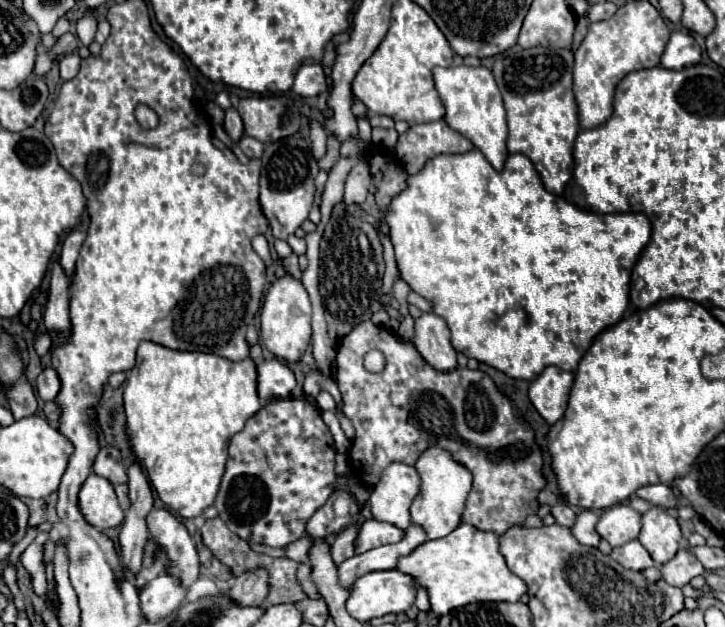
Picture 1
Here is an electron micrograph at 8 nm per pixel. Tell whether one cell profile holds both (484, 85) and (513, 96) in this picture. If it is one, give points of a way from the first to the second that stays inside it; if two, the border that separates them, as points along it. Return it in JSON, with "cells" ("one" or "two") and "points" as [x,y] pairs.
{"cells":"two","points":[[490,66],[503,99],[504,109],[506,110],[509,129],[507,138],[509,154]]}

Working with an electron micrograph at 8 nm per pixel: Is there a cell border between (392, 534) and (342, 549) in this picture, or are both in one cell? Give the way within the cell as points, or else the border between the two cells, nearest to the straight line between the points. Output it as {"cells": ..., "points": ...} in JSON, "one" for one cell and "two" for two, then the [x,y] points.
{"cells":"two","points":[[355,554],[354,541],[356,540],[358,534],[358,524]]}

